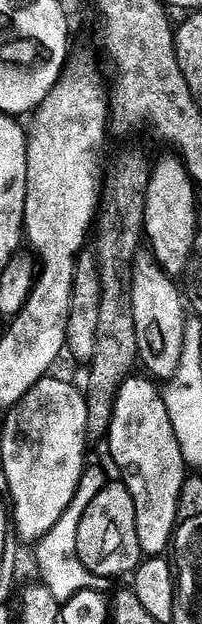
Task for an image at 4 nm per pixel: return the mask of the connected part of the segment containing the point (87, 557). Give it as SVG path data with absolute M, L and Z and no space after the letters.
M109 482L87 506L82 522L79 523L78 556L91 574L98 578L128 577L136 572L142 562L143 553L136 530L135 506L131 494L121 482Z

